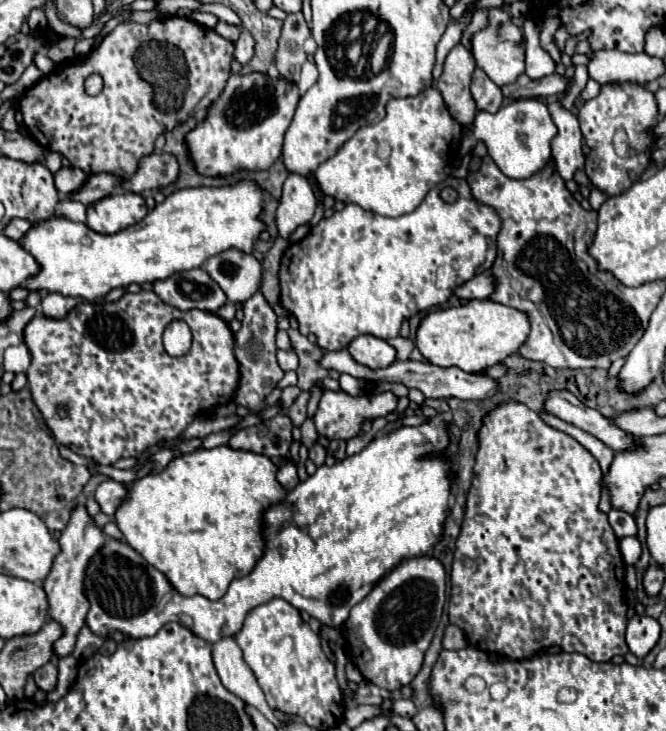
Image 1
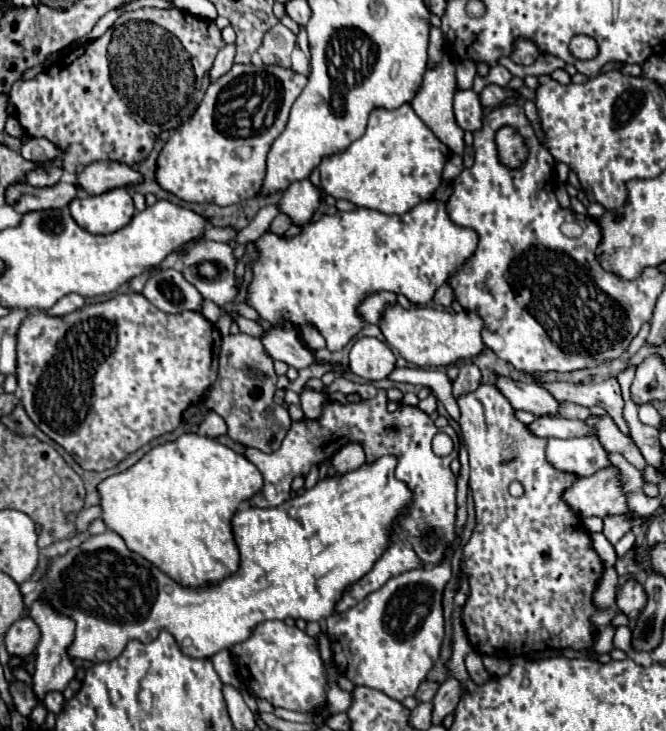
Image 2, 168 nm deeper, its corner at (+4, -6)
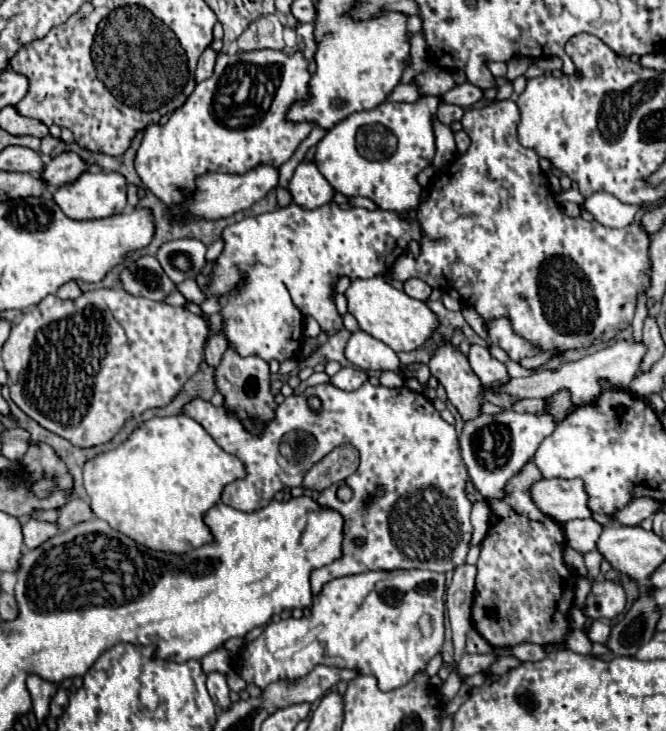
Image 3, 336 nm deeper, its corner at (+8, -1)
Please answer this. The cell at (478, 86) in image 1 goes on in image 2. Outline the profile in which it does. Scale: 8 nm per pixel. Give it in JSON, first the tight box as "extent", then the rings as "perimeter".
{"extent":[454,90,482,130],"perimeter":[[[460,90],[454,96],[454,116],[462,130],[478,130],[482,120],[482,104],[474,90]]]}

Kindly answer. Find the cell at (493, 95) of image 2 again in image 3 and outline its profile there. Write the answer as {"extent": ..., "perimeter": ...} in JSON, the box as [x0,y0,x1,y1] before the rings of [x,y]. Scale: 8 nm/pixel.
{"extent":[442,83,484,107],"perimeter":[[[464,83],[454,87],[452,91],[448,91],[446,95],[442,95],[442,101],[452,103],[452,105],[460,105],[460,107],[472,107],[474,103],[478,103],[484,95],[484,89],[472,85],[472,83]]]}

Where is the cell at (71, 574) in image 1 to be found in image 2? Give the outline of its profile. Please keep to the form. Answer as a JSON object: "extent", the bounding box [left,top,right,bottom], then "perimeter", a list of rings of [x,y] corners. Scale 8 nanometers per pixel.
{"extent":[30,600,76,702],"perimeter":[[[44,600],[34,602],[30,616],[36,620],[36,624],[42,632],[42,638],[36,648],[36,654],[38,654],[36,672],[32,676],[32,690],[38,698],[38,702],[42,702],[48,692],[62,692],[68,686],[68,682],[74,678],[74,666],[72,666],[72,660],[68,658],[66,650],[68,650],[68,644],[72,644],[72,640],[74,640],[76,624],[72,620],[68,620],[66,616],[52,612],[52,608],[48,608],[48,604],[44,604]]]}

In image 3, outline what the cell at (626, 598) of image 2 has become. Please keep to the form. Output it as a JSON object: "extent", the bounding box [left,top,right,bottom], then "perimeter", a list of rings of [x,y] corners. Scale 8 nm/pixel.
{"extent":[584,581,626,619],"perimeter":[[[594,581],[592,591],[586,601],[584,613],[590,619],[614,619],[626,607],[626,593],[620,583],[614,581]]]}

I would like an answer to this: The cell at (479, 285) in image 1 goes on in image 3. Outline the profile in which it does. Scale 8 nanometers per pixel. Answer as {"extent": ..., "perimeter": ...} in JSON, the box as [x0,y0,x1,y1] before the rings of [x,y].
{"extent":[404,279,432,301],"perimeter":[[[408,279],[404,283],[404,293],[408,293],[414,299],[428,301],[430,299],[430,293],[432,293],[432,287],[428,287],[428,283],[424,283],[422,279]]]}

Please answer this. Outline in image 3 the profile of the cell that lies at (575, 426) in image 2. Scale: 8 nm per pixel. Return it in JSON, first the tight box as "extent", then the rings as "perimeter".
{"extent":[460,411,556,499],"perimeter":[[[502,411],[498,415],[480,415],[468,423],[464,423],[464,431],[460,435],[460,451],[462,459],[468,467],[468,475],[472,477],[476,489],[484,499],[502,497],[504,483],[520,471],[520,467],[534,457],[540,441],[554,433],[556,419],[548,413],[528,413],[520,415],[516,411]]]}

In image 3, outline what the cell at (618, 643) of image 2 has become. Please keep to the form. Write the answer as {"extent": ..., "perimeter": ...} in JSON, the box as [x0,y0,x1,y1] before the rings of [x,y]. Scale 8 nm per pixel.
{"extent":[588,621,612,643],"perimeter":[[[594,621],[588,629],[588,639],[598,641],[598,643],[608,643],[610,631],[612,631],[612,627],[606,621]]]}

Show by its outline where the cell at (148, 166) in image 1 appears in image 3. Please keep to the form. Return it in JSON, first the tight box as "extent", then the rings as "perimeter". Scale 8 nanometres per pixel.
{"extent":[42,153,90,187],"perimeter":[[[60,153],[58,157],[54,157],[44,173],[42,173],[42,179],[50,185],[50,187],[62,187],[64,183],[74,183],[84,171],[88,171],[90,165],[80,159],[76,153]]]}

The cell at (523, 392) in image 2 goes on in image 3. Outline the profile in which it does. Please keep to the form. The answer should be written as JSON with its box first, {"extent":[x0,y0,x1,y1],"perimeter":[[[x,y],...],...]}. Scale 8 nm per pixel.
{"extent":[468,345,510,389],"perimeter":[[[472,345],[472,347],[470,347],[468,361],[470,361],[472,371],[480,377],[482,385],[488,387],[488,389],[502,387],[502,385],[508,383],[508,379],[510,379],[506,367],[504,367],[496,357],[492,357],[492,353],[490,353],[486,347]]]}

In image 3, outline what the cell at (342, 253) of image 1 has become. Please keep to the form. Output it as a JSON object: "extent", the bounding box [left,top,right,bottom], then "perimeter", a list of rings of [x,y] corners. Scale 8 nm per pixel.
{"extent":[206,203,420,335],"perimeter":[[[290,203],[272,213],[244,217],[224,229],[222,239],[226,245],[212,269],[212,285],[206,291],[206,297],[216,293],[230,295],[240,283],[244,283],[254,265],[266,265],[276,269],[300,313],[314,317],[324,333],[334,335],[344,329],[342,317],[332,299],[338,279],[348,277],[352,281],[384,275],[400,255],[408,253],[410,241],[420,243],[420,235],[418,219],[402,217],[396,211],[368,211],[362,207],[340,209],[336,203],[326,203],[318,209],[306,211]]]}

